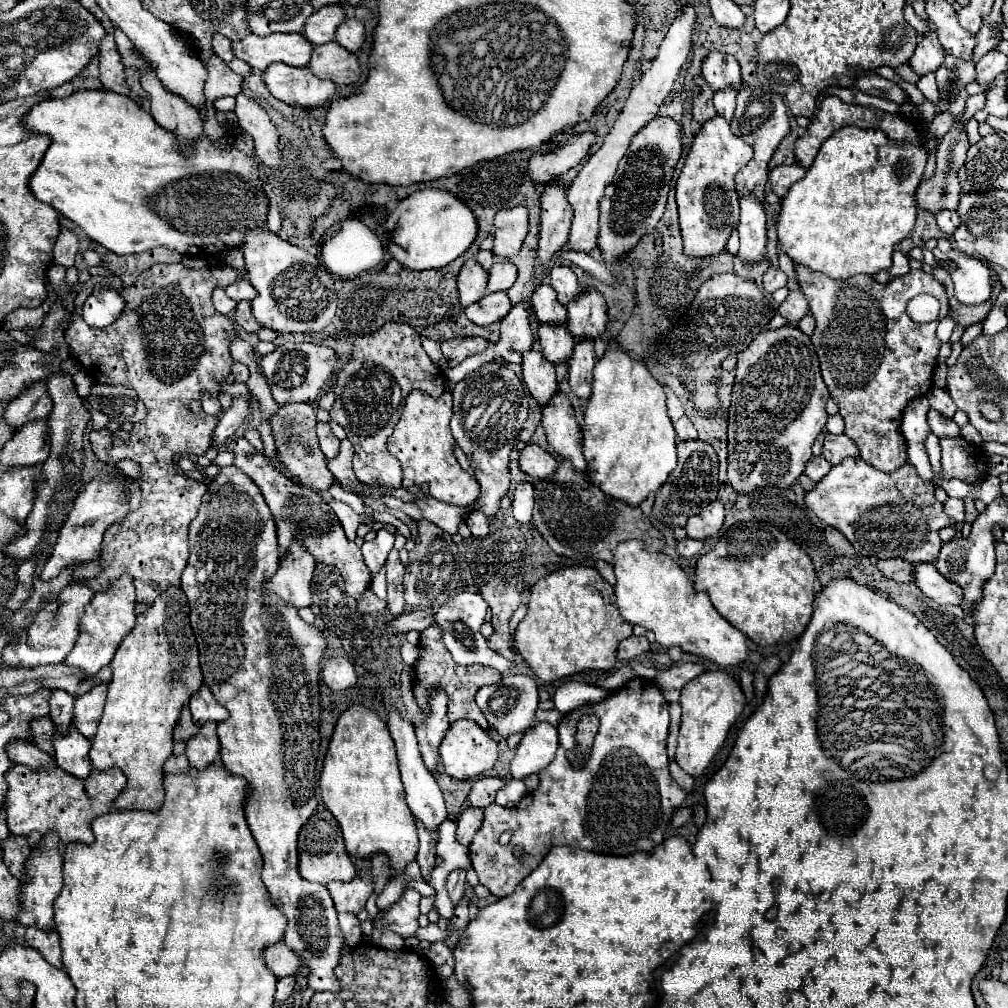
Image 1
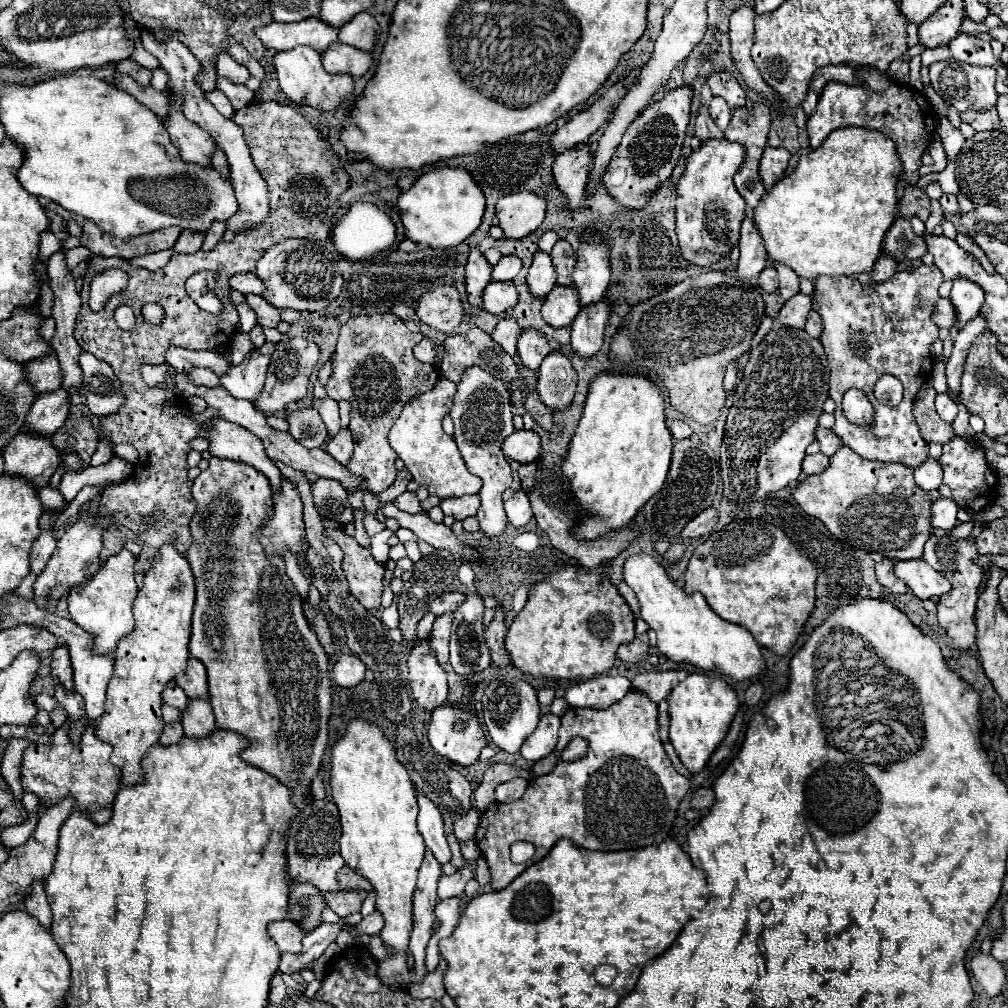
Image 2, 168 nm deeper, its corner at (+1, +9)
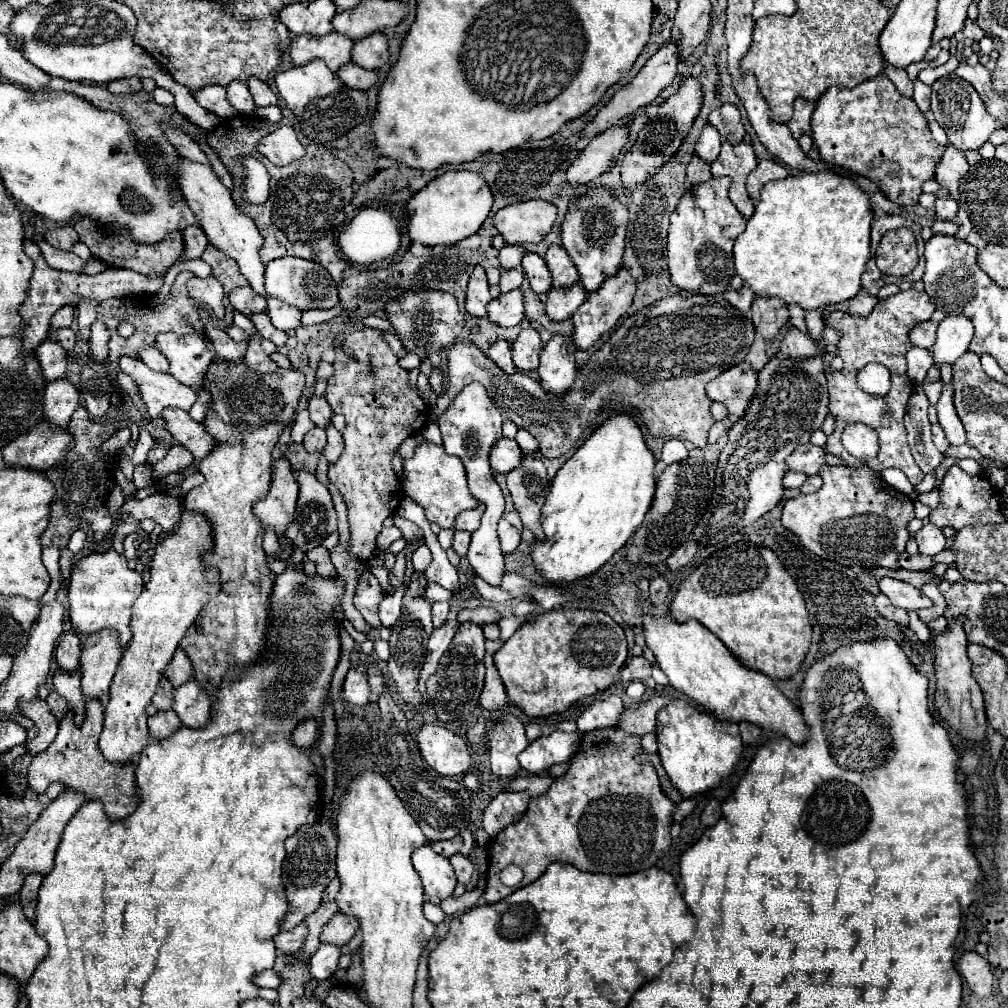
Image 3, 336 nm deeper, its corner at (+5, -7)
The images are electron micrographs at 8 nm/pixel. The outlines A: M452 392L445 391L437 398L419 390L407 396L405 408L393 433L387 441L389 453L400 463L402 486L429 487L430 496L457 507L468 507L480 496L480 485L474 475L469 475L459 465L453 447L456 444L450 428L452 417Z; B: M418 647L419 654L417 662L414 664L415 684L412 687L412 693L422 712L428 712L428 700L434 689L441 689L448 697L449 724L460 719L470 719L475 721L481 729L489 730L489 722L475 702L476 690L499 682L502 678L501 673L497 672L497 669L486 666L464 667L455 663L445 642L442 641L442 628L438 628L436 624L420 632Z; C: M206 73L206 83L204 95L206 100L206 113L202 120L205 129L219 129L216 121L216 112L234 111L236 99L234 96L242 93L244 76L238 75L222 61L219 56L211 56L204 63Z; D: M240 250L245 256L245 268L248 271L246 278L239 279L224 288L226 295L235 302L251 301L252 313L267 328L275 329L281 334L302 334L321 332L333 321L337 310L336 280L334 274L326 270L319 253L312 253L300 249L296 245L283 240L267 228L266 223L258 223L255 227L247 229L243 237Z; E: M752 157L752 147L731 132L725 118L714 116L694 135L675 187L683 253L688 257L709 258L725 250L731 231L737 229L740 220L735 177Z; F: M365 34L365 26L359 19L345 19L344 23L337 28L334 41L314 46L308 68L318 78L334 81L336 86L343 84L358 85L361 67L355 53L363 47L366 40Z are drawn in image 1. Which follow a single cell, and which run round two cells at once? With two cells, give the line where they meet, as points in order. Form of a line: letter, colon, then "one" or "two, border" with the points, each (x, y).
A: one
B: one
C: two, border (233, 96), (226, 95), (216, 98), (212, 102), (212, 107), (216, 111)
D: two, border (247, 277), (257, 293), (252, 301)
E: one
F: two, border (334, 39), (344, 48), (354, 54)

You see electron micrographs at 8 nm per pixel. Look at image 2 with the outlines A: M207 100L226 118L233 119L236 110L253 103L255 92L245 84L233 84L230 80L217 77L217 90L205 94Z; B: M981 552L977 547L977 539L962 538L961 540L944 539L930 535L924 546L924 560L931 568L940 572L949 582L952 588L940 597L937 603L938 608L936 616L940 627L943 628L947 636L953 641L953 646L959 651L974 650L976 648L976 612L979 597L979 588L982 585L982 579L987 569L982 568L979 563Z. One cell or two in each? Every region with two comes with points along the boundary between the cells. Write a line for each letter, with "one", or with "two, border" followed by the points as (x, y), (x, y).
A: two, border (217, 89), (221, 91), (235, 110)
B: one

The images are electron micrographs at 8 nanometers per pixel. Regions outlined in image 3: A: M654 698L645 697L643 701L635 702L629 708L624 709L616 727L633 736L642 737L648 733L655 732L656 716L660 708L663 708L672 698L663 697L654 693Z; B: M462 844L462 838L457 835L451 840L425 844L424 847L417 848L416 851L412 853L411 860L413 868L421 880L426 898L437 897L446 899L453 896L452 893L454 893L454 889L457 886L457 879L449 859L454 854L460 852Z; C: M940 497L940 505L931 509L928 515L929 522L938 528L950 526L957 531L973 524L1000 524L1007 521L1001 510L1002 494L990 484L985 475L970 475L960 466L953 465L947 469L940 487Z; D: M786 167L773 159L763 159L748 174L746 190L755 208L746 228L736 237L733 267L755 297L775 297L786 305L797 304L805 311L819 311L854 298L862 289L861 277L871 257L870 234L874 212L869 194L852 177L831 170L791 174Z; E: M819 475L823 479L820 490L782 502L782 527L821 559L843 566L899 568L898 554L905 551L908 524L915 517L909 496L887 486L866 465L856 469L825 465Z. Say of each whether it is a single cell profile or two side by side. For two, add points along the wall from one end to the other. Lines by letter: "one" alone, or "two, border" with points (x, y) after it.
A: one
B: two, border (431, 843), (430, 846), (433, 851), (444, 855), (448, 859)
C: one
D: two, border (791, 174), (781, 179), (767, 182), (759, 190), (757, 203)
E: one

